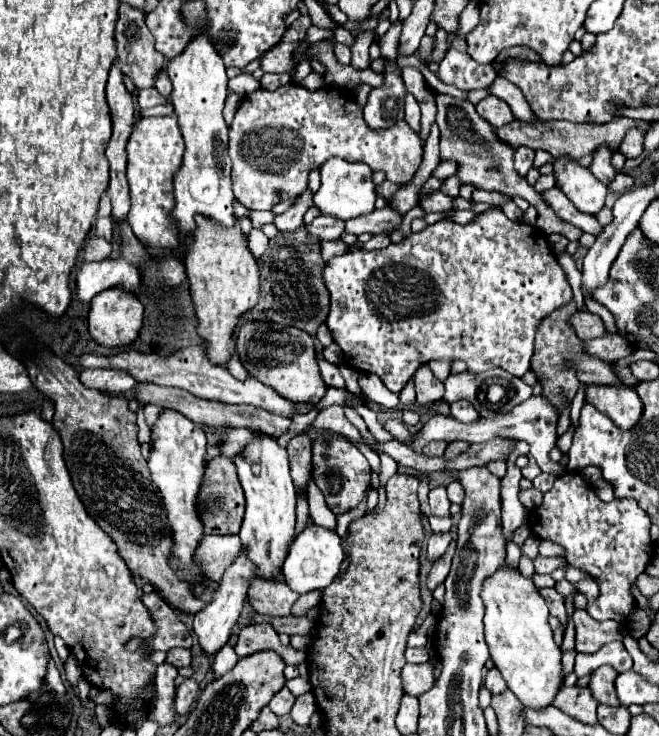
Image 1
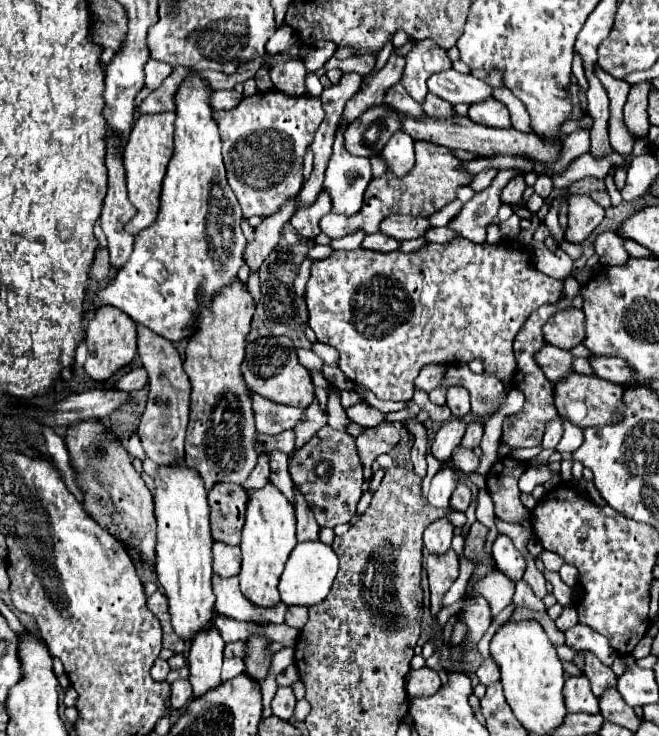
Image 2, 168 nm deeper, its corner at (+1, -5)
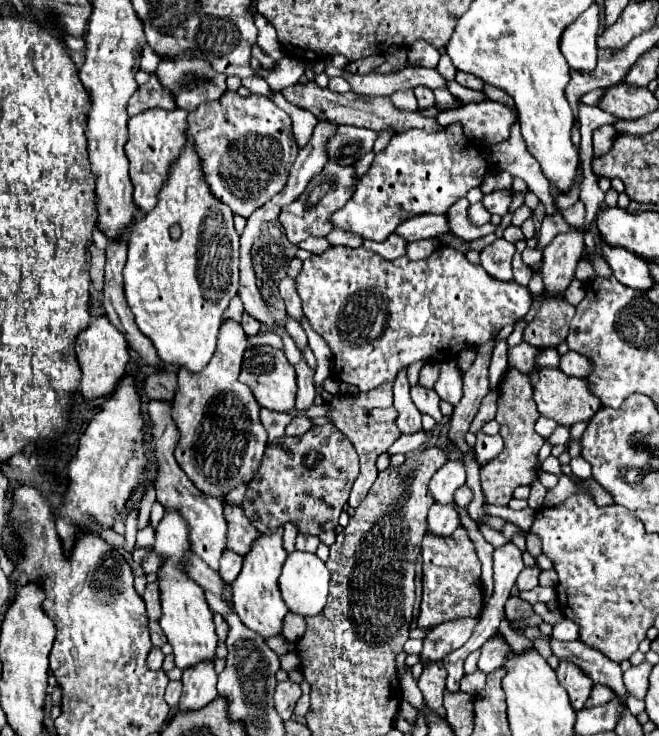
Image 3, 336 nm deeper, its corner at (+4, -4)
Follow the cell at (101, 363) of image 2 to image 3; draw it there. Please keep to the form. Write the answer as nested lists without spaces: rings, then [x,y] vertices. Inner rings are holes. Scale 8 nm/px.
[[[106,316],[92,318],[90,326],[84,332],[80,332],[80,336],[76,340],[76,356],[78,356],[80,368],[82,368],[80,392],[86,400],[110,396],[110,392],[114,392],[118,380],[124,376],[124,368],[130,360],[126,338],[110,324],[110,320],[106,320]]]

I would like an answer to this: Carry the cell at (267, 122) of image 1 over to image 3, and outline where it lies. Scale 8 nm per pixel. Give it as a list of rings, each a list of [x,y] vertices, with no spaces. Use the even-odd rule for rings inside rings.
[[[226,90],[218,100],[204,102],[194,112],[190,112],[188,136],[194,140],[198,158],[202,160],[202,174],[210,192],[214,194],[214,198],[230,206],[230,210],[242,218],[248,218],[256,208],[260,208],[266,200],[270,200],[284,188],[286,176],[280,176],[280,166],[282,162],[290,164],[298,152],[292,142],[292,122],[284,110],[280,110],[266,96],[250,94],[242,98],[234,90]]]

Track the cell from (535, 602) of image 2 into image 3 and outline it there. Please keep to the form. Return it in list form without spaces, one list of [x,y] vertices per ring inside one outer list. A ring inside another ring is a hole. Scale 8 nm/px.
[[[538,564],[526,566],[526,568],[520,572],[518,580],[516,580],[518,590],[532,590],[532,588],[536,588],[536,586],[538,586],[538,574],[540,574]]]

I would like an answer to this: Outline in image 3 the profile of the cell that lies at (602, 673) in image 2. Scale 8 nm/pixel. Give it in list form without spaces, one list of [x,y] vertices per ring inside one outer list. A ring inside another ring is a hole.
[[[596,684],[584,706],[586,708],[594,708],[598,704],[606,704],[606,700],[612,700],[612,698],[614,698],[614,694],[608,688],[602,688],[602,684]]]

